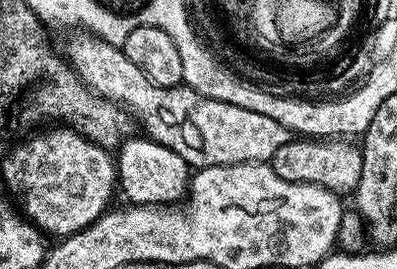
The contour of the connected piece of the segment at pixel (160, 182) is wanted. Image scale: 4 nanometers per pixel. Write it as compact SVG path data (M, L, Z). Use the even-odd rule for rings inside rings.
M129 138L120 145L116 171L118 188L129 205L150 204L153 206L172 206L175 200L183 201L190 187L190 165L174 150L162 146L156 140Z

